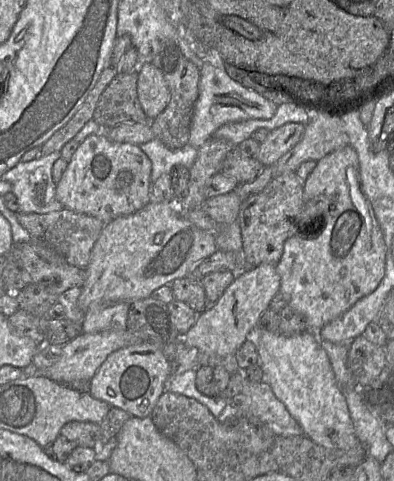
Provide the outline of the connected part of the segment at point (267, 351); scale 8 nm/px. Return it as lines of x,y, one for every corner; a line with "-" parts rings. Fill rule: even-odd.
258,325
248,340
252,340
257,348
258,366
263,372
262,381
271,387
276,397
299,423
303,435
328,449
350,449
360,443
346,398
316,334
306,331
299,335
284,336

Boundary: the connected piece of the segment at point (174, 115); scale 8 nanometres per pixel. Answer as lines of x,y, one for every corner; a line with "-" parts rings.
167,45
151,62
163,73
170,90
169,104
161,114
151,120
152,130
155,138
167,148
181,149
189,143
193,109
199,94
200,69
188,60
176,45

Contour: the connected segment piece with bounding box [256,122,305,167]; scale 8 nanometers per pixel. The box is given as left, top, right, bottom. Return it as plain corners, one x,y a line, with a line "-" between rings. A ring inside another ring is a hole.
290,122
269,132
260,144
256,159
264,167
272,167
291,150
303,137
305,124

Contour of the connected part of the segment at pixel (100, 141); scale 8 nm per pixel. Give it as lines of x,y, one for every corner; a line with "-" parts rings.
93,134
86,137
84,141
79,144
71,160
67,163
67,167
60,181
56,184
55,196
56,199
63,205
65,209
69,209
77,213
82,213
96,217
100,219
104,224
106,224
118,217
133,214
141,210
148,203
151,202
151,184
152,184
151,171
152,171
152,163
150,159
147,157
147,155
140,149
139,145
114,142
110,140
106,134

